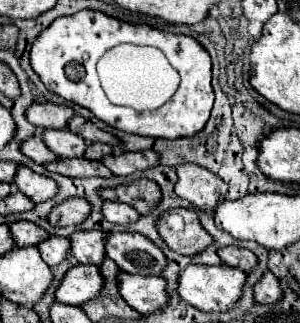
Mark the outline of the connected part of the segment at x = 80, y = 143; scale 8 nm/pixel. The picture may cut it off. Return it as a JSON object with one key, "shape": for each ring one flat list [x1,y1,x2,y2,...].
{"shape":[[46,129,42,133,44,143,48,145,50,151,54,151,58,157,84,157,86,151,86,141,78,135,74,135,68,129]]}

